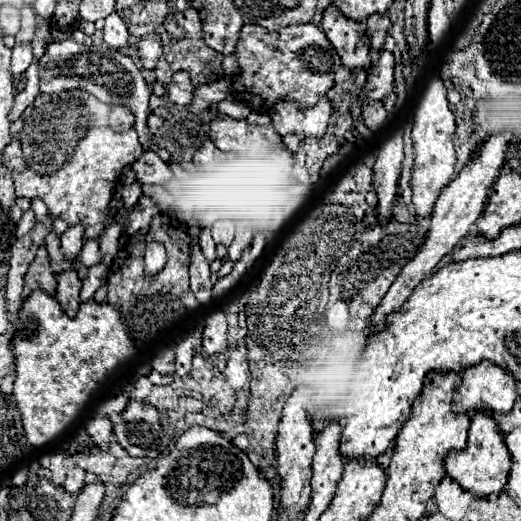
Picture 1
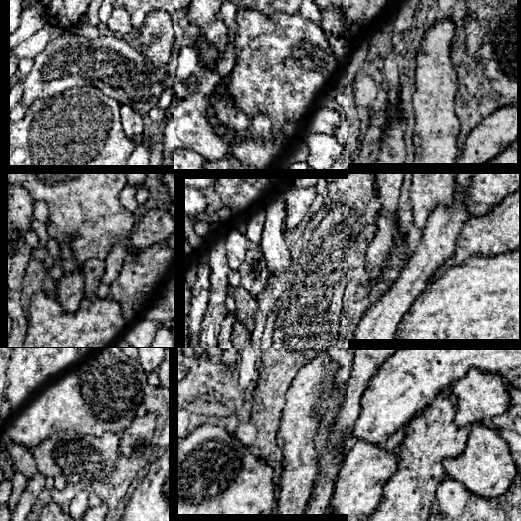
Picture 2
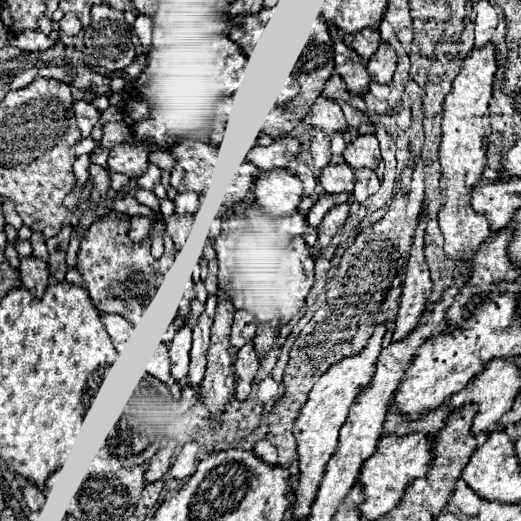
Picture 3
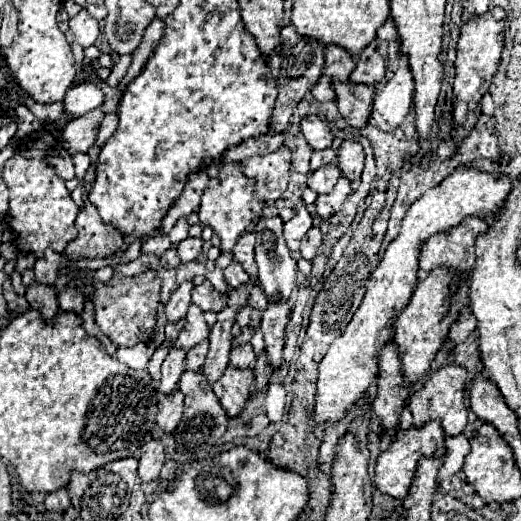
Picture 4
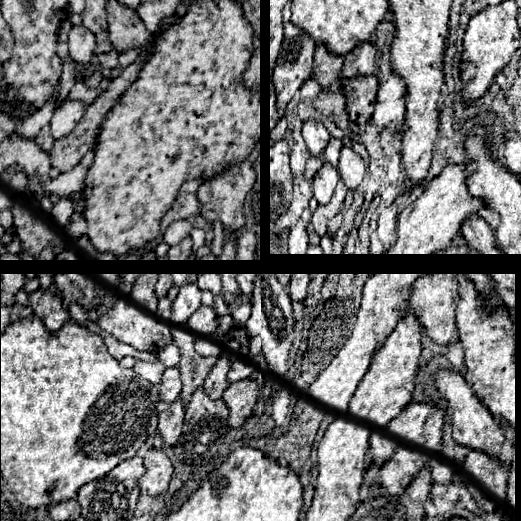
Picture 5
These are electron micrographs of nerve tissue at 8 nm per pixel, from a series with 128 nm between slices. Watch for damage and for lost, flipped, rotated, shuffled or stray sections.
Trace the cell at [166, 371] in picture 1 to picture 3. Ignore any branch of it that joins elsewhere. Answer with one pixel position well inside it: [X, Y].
[189, 395]

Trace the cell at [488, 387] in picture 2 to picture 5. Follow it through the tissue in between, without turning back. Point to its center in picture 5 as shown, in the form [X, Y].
[417, 430]

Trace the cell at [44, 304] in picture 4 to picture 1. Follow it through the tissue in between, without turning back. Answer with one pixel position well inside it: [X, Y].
[69, 287]

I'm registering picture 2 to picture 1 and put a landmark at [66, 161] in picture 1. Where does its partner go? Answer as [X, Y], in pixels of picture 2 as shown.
[78, 155]

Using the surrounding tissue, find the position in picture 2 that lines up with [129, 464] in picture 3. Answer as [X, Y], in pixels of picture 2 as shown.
[107, 436]

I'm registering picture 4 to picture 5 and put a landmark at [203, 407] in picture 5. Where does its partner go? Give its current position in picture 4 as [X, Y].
[195, 406]

